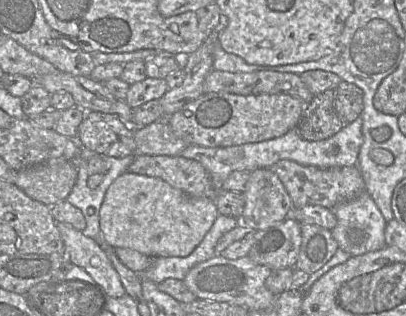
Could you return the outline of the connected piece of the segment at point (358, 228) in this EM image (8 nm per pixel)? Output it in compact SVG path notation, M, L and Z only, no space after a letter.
M367 191L348 203L328 209L333 210L337 219L331 234L338 247L351 256L387 246L384 235L387 221Z

